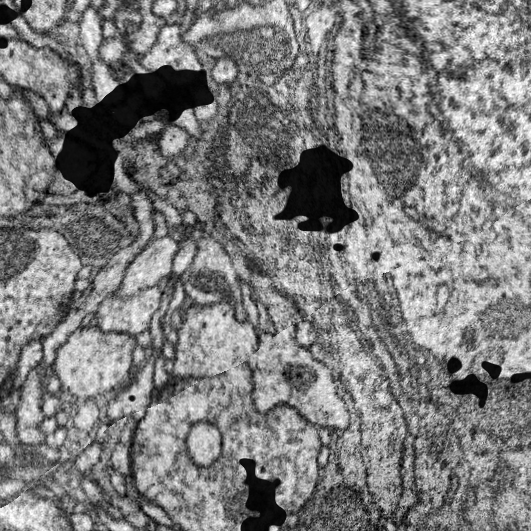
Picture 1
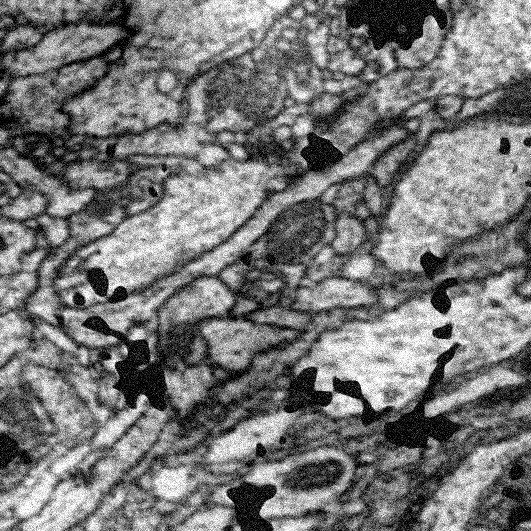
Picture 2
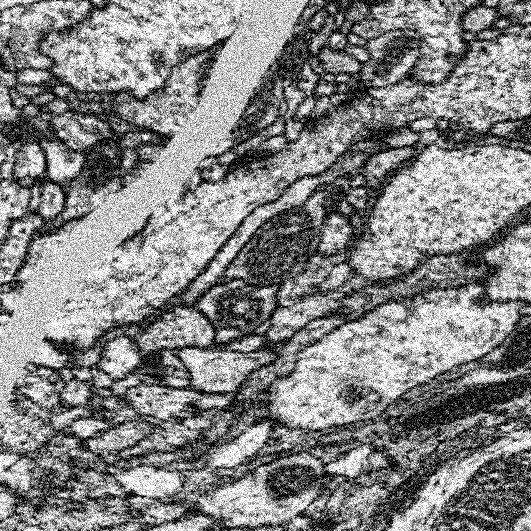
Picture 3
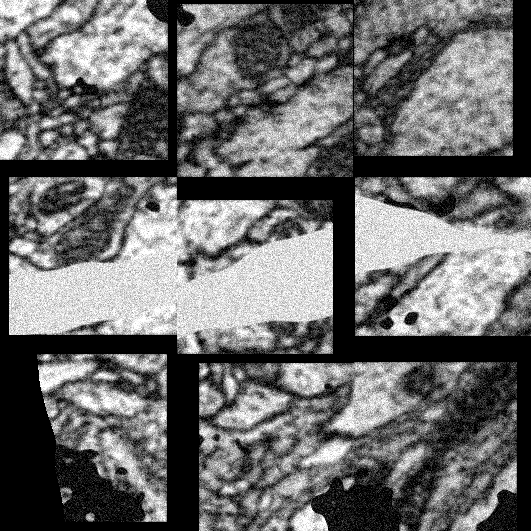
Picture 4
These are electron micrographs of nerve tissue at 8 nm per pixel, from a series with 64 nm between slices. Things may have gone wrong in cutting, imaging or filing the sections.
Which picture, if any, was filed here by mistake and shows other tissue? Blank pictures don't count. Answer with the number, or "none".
1

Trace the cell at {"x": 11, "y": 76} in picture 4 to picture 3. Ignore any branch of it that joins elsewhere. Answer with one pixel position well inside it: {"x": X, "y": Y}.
{"x": 8, "y": 79}

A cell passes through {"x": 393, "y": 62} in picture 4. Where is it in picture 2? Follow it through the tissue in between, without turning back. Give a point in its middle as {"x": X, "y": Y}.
{"x": 384, "y": 169}

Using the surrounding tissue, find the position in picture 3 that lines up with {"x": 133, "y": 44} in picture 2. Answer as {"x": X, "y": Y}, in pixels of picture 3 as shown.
{"x": 121, "y": 5}

